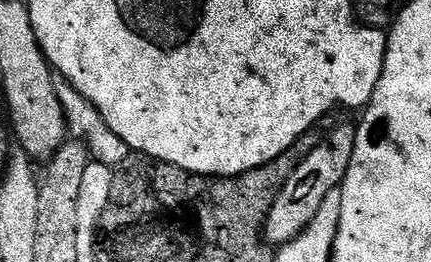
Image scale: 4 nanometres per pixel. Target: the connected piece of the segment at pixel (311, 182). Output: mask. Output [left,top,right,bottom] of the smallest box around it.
[264,123,356,246]

